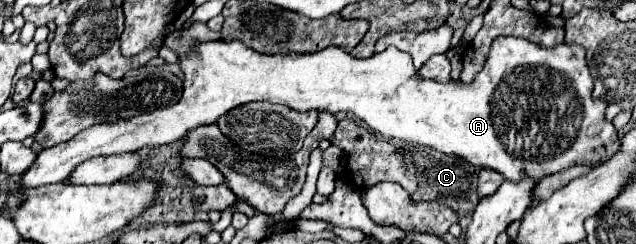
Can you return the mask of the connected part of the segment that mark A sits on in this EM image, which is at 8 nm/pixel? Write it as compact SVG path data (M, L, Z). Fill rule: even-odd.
M499 36L491 46L485 68L475 76L471 84L439 84L435 80L425 80L415 72L411 56L395 46L389 46L387 50L373 54L367 60L359 60L337 46L329 46L309 54L259 54L237 40L217 40L199 44L191 56L179 56L179 60L181 70L185 74L185 92L175 106L167 110L153 110L131 120L119 120L115 124L97 124L87 128L85 132L79 132L69 142L61 142L57 146L41 150L31 168L19 176L17 196L21 196L25 188L39 188L45 184L63 182L73 172L73 168L77 168L77 164L89 158L135 152L145 146L159 146L181 140L193 128L215 124L229 110L253 100L267 100L271 104L283 104L301 112L353 112L371 130L387 138L409 140L423 146L431 146L443 154L461 156L475 166L501 172L507 180L519 180L521 172L539 178L575 164L599 166L619 150L617 130L611 122L605 120L607 104L603 100L591 98L593 78L585 64L585 52L579 46L561 44L557 48L547 50L525 38ZM423 122L431 122L431 136L423 132Z

